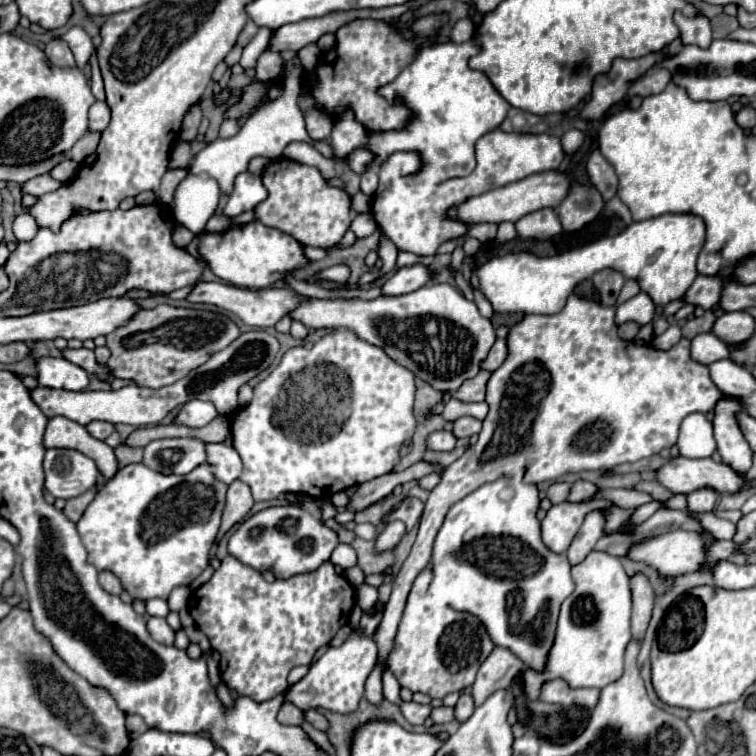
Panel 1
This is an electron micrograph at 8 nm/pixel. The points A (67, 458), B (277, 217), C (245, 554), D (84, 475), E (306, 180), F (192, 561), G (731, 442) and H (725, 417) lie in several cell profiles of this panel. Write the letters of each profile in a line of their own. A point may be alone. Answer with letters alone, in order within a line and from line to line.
A D
B E
C
F
G H

